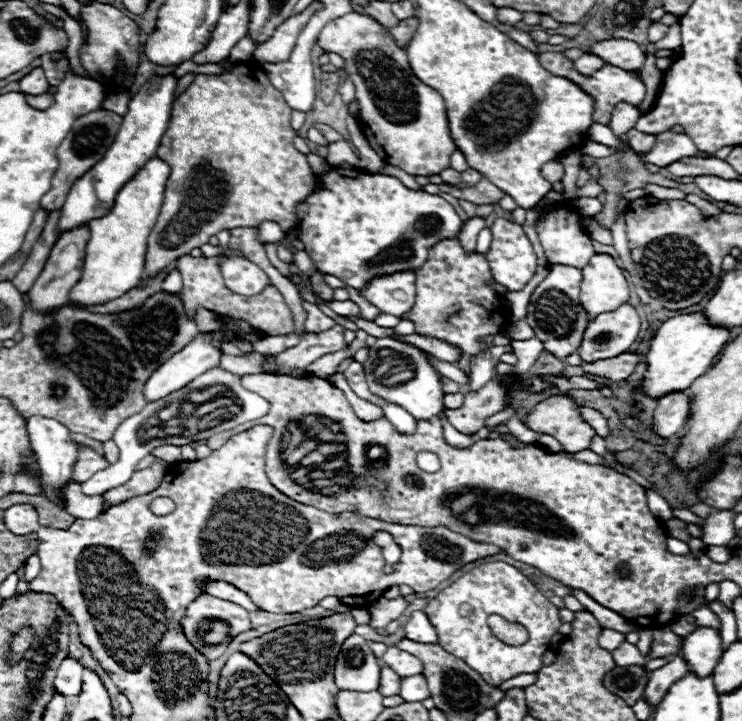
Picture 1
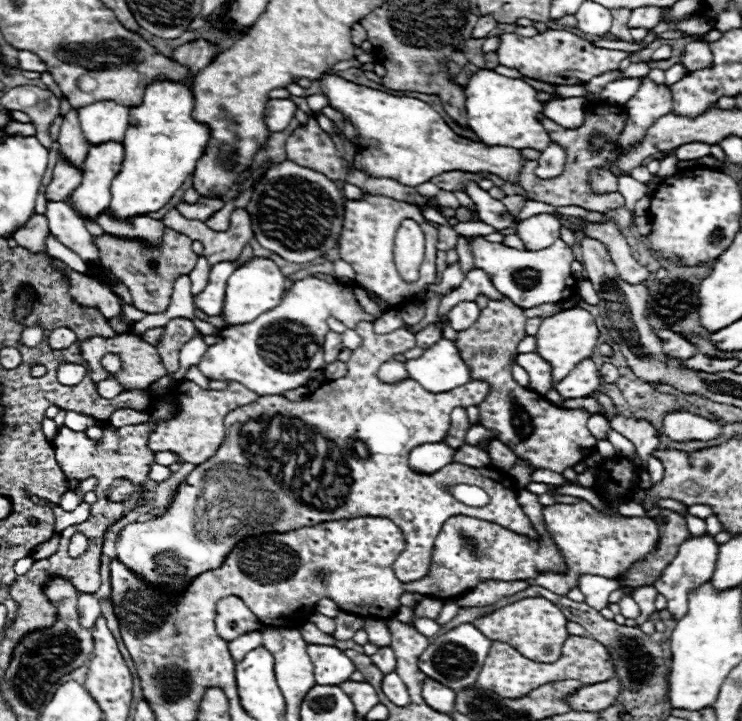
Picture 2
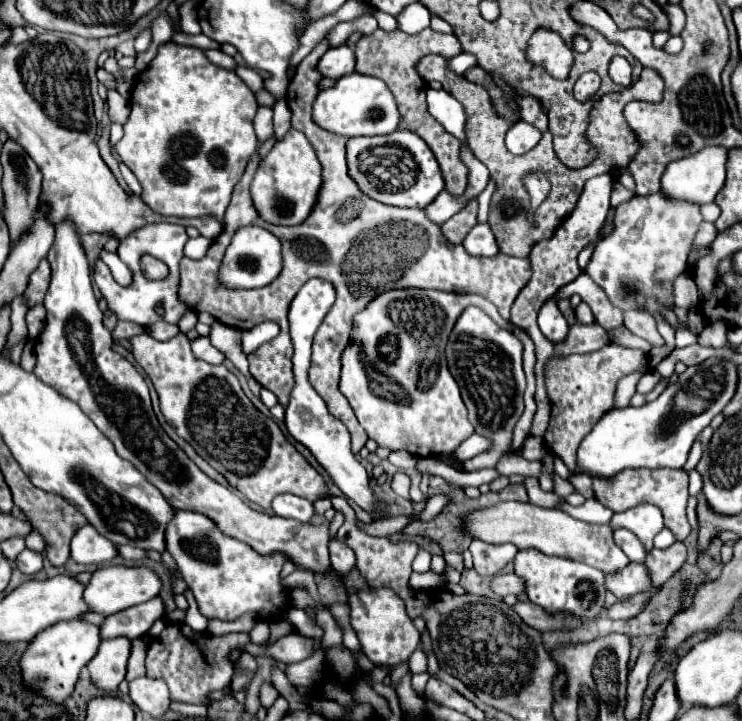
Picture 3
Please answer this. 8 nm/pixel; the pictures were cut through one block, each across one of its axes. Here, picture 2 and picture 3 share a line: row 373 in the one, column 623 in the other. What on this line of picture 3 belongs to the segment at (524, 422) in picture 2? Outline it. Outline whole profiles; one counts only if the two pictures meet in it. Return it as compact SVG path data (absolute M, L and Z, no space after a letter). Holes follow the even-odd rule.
M630 468L626 472L618 472L618 476L612 478L594 478L594 494L600 504L610 508L612 512L624 512L632 508L634 504L652 502L662 508L664 525L672 530L676 540L686 540L690 534L690 524L686 516L688 504L688 474L682 468L658 468L658 470L646 470L646 468Z

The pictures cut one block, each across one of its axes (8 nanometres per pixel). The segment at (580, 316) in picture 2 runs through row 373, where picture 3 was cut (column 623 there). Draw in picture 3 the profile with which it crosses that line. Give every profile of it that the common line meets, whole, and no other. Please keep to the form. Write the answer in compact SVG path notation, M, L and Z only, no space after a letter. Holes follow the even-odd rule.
M500 502L492 508L470 512L466 518L466 526L472 538L480 538L482 542L488 542L488 544L512 542L520 550L536 548L544 554L584 562L606 574L616 574L630 564L628 556L616 546L610 524L582 522L556 508L542 508L530 502Z

